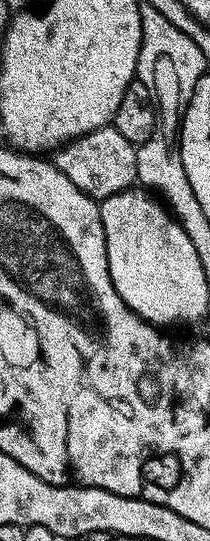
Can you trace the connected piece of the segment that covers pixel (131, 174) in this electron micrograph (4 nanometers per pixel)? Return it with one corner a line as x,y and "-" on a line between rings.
107,126
68,141
53,153
52,162
73,184
84,190
84,194
101,202
112,194
120,194
135,187
138,178
137,153
137,147
130,144
124,134
120,134
112,126

